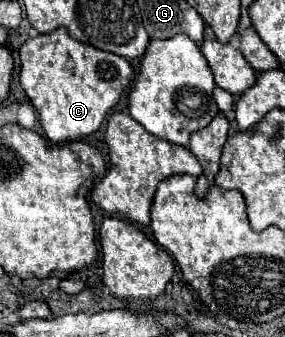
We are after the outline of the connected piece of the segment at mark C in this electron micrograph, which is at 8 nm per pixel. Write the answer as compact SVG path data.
M58 28L50 34L40 34L38 38L26 40L20 46L20 62L22 62L20 84L28 94L30 102L34 104L38 120L52 144L66 144L72 140L80 140L82 136L94 134L102 126L106 114L120 102L124 90L130 88L134 80L134 68L126 58L72 40L66 28Z

